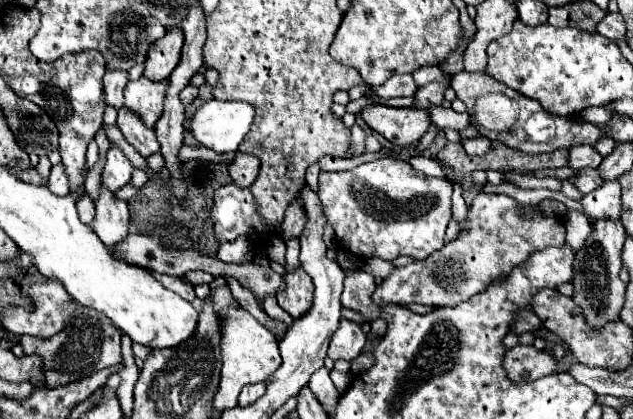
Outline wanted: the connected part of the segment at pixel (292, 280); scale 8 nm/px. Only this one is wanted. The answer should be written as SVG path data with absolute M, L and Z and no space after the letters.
M296 267L294 271L284 275L286 279L286 287L282 291L278 291L278 303L280 307L290 313L294 319L298 319L300 315L304 315L310 305L312 305L312 279L310 275L306 275L304 267Z

